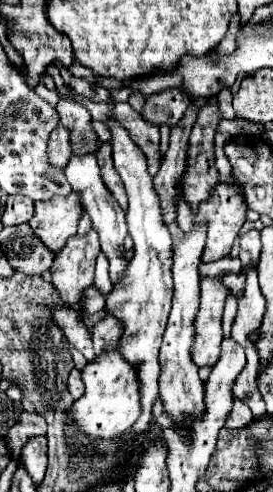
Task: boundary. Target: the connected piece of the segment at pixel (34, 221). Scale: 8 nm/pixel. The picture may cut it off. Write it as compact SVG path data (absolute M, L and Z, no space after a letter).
M73 191L67 197L35 201L35 215L31 217L29 225L53 253L59 253L67 245L67 239L77 233L81 213L83 205L79 195Z

